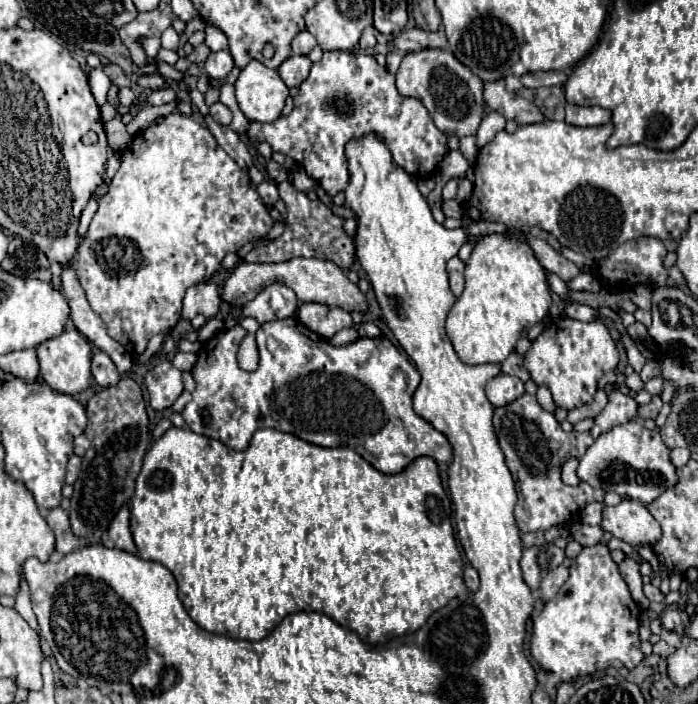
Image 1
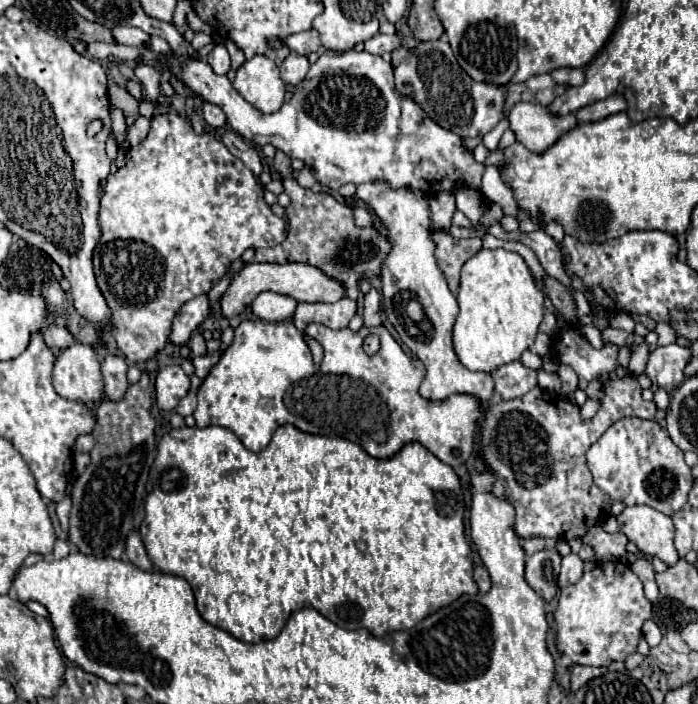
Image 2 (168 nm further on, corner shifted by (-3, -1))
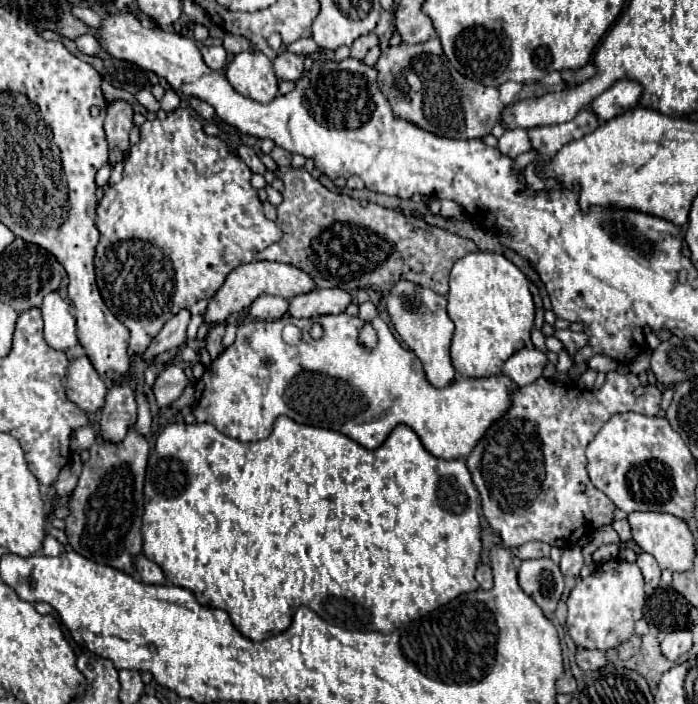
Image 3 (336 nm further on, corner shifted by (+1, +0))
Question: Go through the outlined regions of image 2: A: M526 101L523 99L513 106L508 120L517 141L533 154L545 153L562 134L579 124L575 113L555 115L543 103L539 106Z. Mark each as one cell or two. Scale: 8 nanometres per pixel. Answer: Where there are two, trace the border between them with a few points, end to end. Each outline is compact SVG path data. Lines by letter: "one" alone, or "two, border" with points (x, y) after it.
A: one

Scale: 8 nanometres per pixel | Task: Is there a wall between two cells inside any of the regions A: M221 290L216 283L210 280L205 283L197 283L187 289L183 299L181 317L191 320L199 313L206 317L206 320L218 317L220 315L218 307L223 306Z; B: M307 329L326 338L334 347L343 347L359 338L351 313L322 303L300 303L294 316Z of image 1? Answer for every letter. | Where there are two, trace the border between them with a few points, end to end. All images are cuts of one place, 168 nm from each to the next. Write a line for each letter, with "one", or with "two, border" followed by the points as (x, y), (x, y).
A: one
B: two, border (353, 326), (342, 328), (326, 339)

